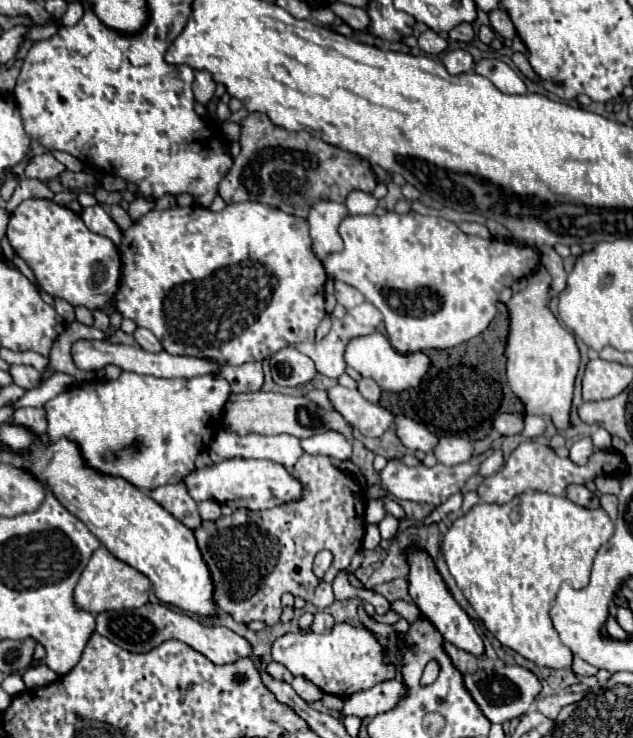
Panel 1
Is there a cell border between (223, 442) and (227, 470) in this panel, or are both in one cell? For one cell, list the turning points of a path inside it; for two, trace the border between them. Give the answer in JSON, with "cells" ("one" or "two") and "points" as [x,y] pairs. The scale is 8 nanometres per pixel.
{"cells":"two","points":[[218,461],[231,458],[267,459],[281,464],[281,466],[285,467],[285,470],[292,471]]}

